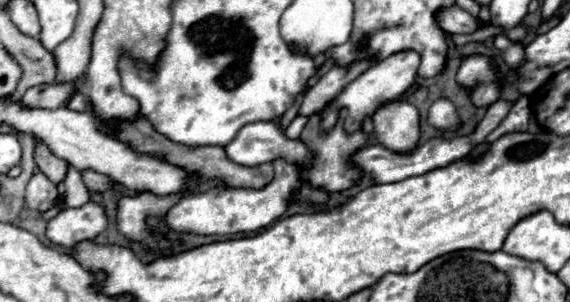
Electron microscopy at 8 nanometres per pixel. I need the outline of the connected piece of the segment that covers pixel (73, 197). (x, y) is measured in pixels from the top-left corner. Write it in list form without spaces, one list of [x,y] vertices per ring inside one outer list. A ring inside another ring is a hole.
[[[73,166],[67,168],[67,176],[65,176],[65,202],[67,206],[71,208],[77,208],[77,206],[83,206],[89,202],[89,190],[85,188],[83,180],[81,180],[81,172]]]

